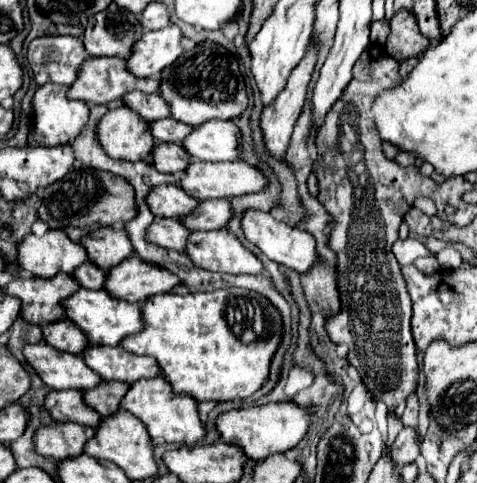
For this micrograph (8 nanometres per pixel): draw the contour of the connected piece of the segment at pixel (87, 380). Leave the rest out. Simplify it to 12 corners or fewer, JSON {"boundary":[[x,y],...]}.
{"boundary":[[38,342],[22,348],[26,362],[52,390],[100,384],[80,356]]}

